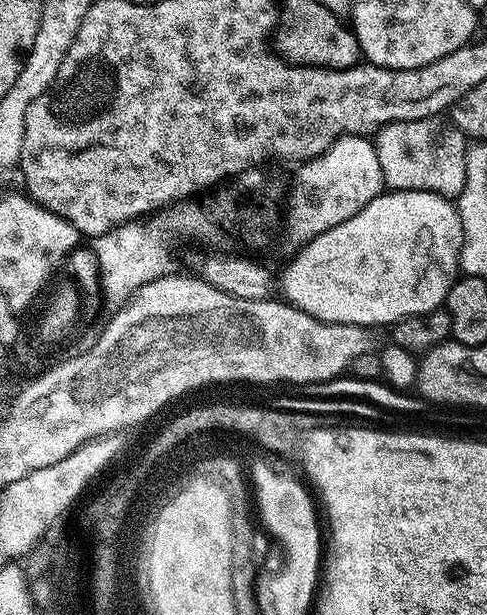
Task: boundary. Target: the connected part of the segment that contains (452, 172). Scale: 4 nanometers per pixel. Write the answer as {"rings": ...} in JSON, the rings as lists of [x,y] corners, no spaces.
{"rings":[[[442,117],[390,123],[373,140],[380,157],[382,182],[392,191],[434,191],[457,197],[464,189],[468,138]]]}

